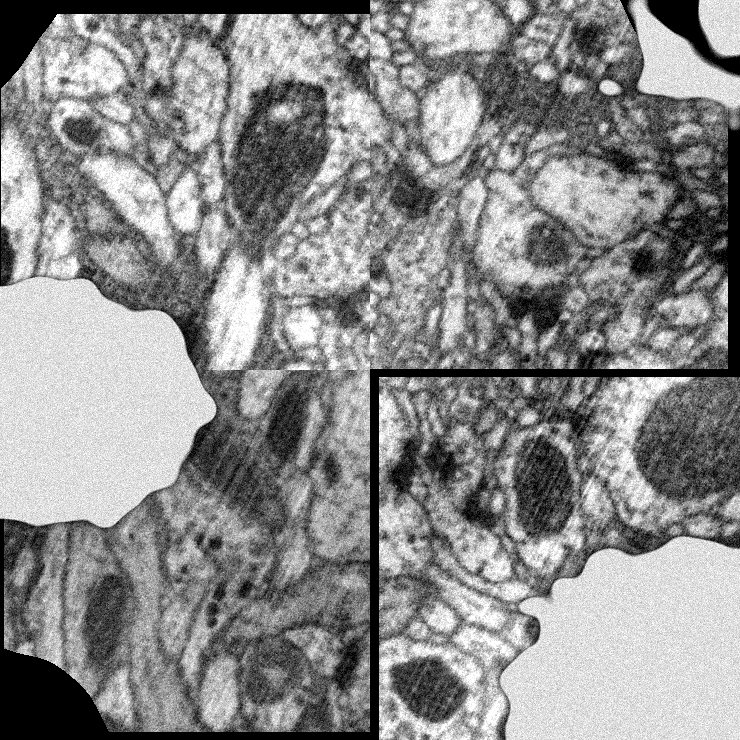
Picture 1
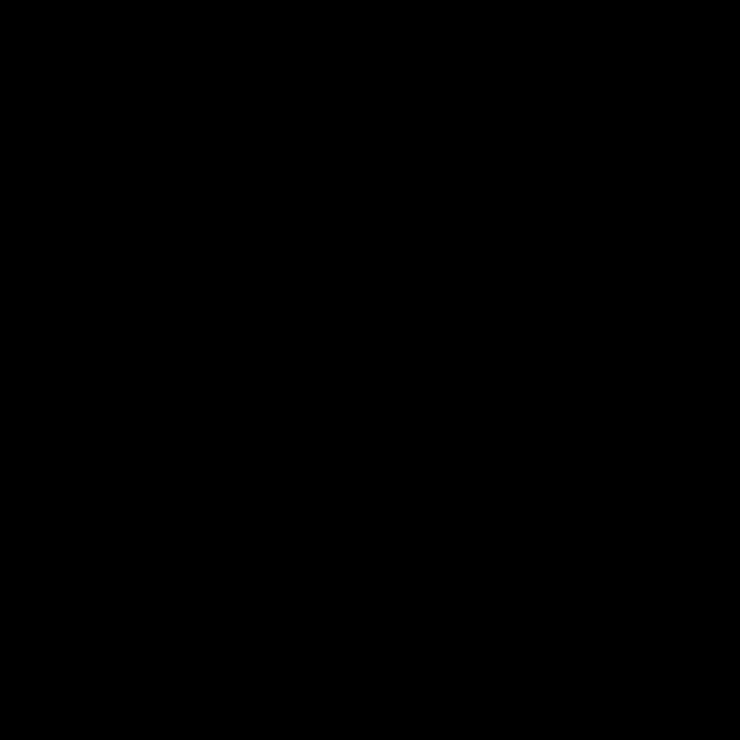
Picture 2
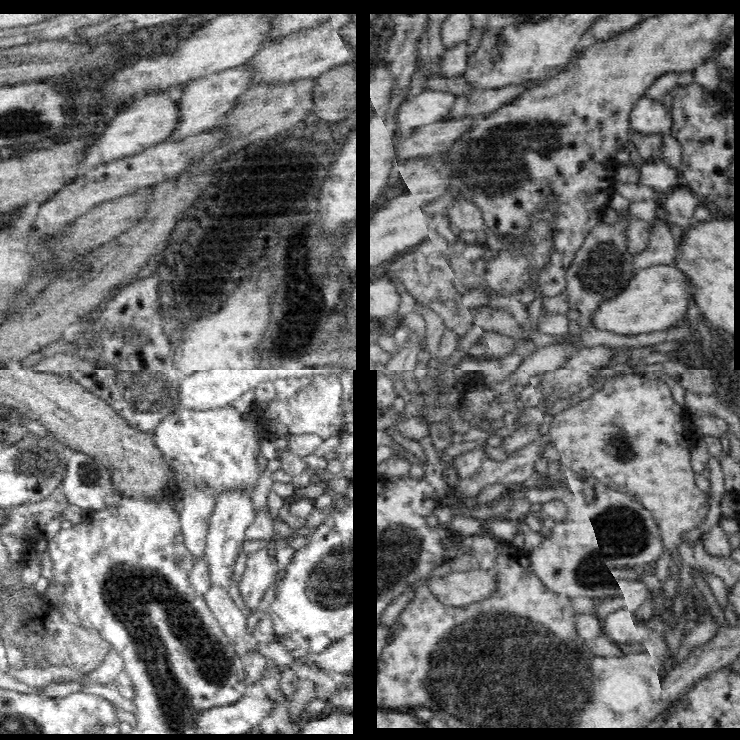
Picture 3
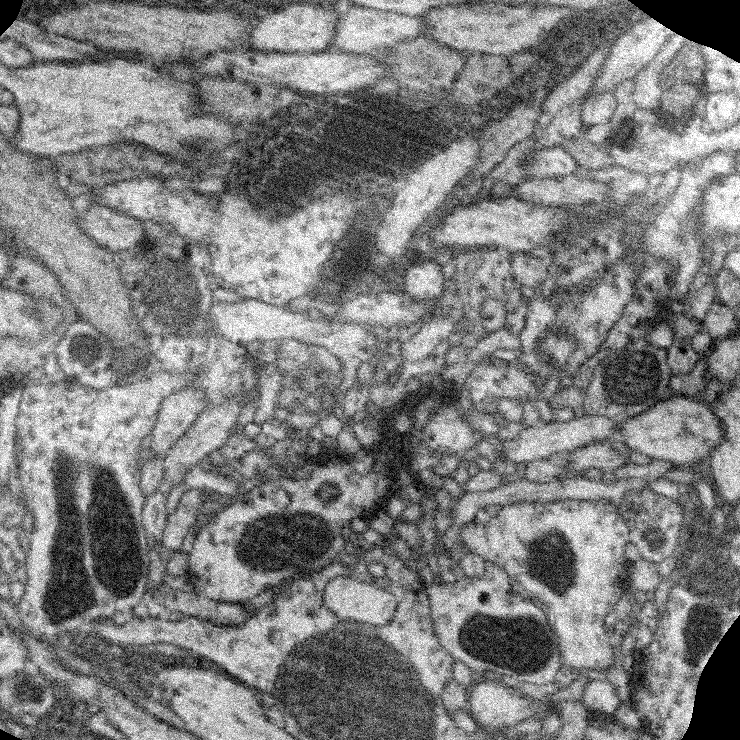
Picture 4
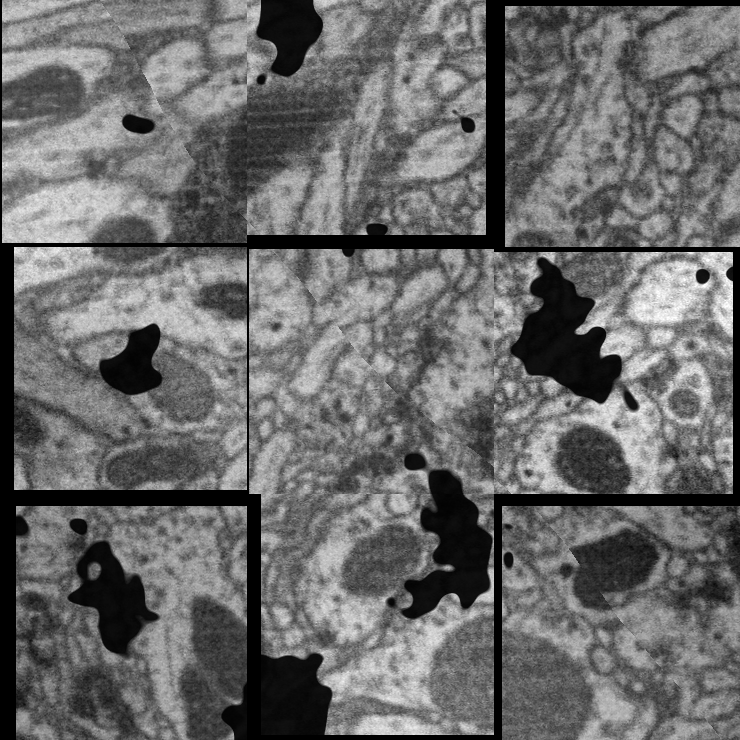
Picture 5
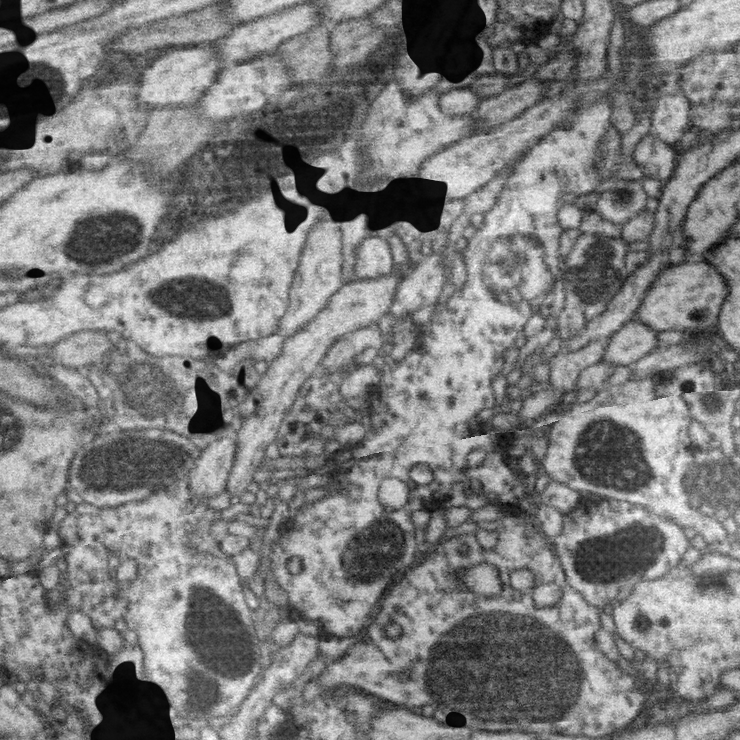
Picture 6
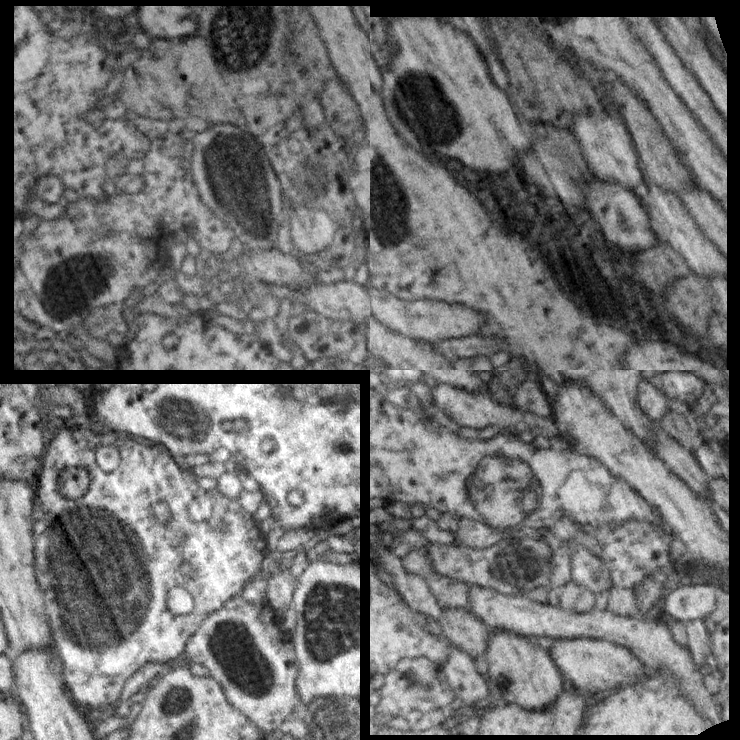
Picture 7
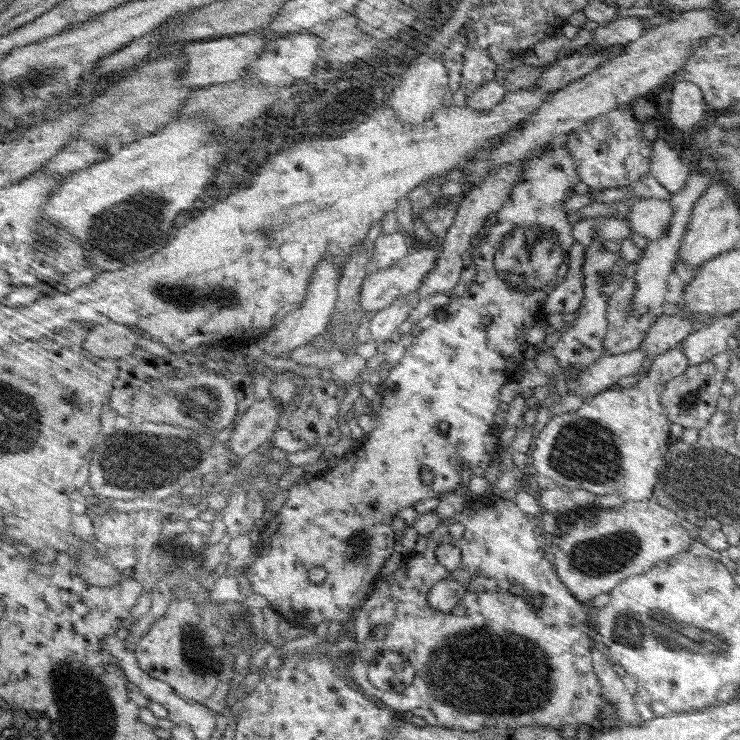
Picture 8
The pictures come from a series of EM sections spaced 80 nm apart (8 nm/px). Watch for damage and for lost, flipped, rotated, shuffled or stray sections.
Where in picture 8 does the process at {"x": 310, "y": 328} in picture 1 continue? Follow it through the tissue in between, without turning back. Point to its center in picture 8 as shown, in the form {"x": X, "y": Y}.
{"x": 390, "y": 249}

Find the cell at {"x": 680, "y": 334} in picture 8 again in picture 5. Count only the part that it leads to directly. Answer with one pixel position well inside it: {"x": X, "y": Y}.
{"x": 618, "y": 345}

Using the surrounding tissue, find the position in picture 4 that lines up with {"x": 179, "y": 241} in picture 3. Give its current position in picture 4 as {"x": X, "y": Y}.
{"x": 268, "y": 151}

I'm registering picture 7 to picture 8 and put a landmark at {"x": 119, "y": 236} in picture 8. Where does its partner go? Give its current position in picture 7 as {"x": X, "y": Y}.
{"x": 422, "y": 109}

